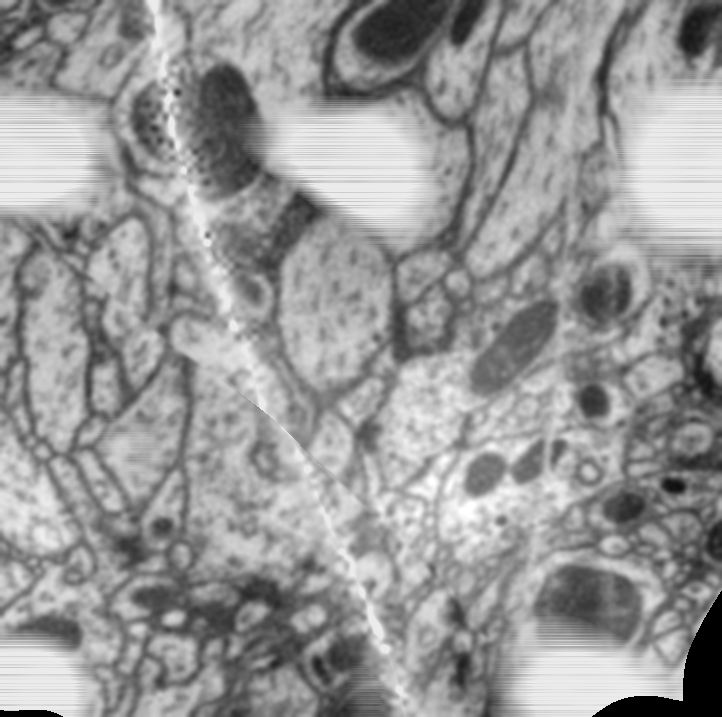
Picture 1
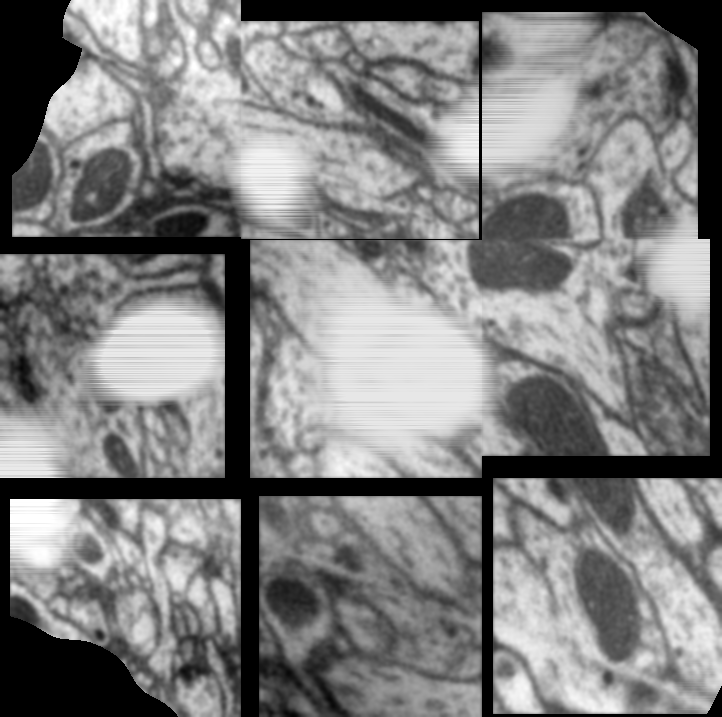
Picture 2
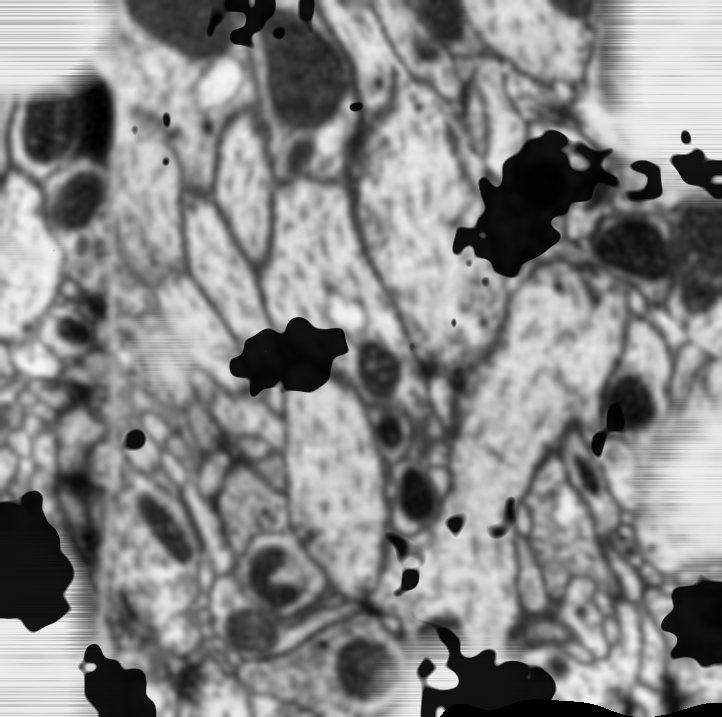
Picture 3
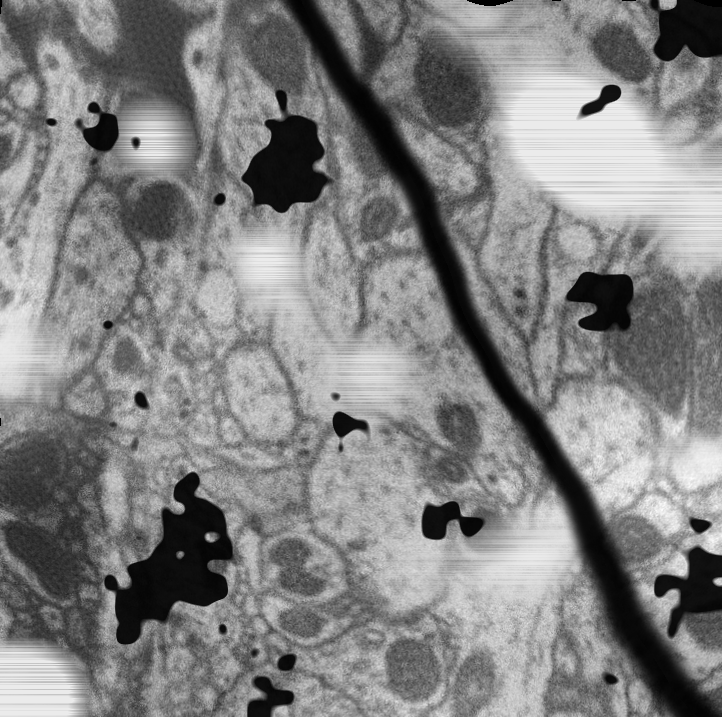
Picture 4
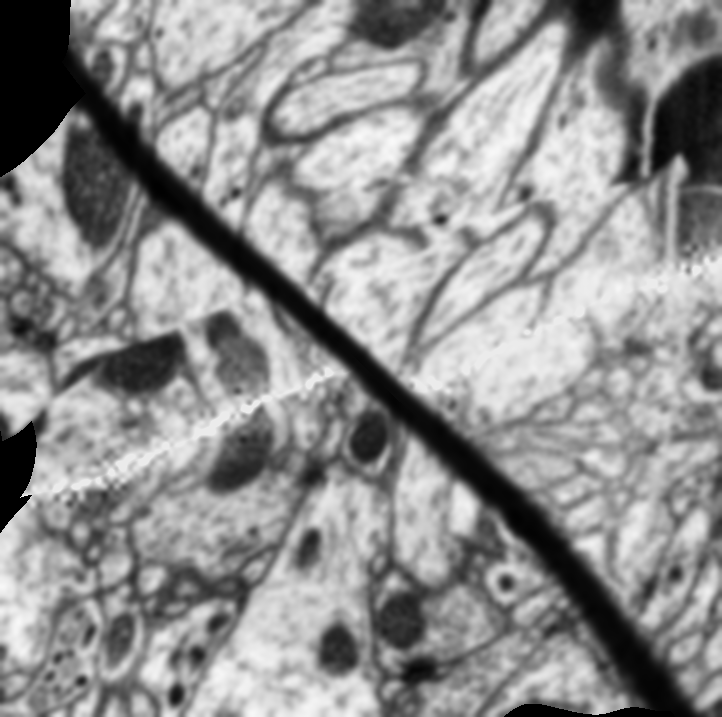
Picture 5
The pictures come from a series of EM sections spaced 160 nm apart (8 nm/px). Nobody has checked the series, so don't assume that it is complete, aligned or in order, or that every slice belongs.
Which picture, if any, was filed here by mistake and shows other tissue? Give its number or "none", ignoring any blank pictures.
none

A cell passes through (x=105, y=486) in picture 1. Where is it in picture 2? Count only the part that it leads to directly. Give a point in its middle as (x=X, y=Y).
(x=331, y=43)

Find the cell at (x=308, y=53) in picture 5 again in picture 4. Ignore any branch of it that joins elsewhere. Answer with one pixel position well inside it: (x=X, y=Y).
(x=520, y=213)

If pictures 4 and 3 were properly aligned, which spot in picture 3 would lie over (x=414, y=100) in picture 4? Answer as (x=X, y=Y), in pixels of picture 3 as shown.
(x=402, y=14)

